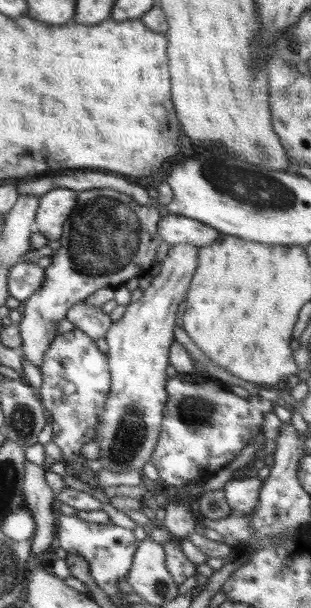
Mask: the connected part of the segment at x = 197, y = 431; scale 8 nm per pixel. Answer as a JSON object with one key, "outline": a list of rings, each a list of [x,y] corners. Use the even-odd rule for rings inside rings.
{"outline":[[[178,373],[172,378],[167,378],[166,391],[168,399],[164,409],[164,420],[161,422],[161,433],[151,456],[154,467],[160,474],[159,481],[180,488],[194,481],[207,482],[222,467],[229,465],[236,455],[240,453],[250,439],[262,432],[265,413],[272,413],[272,402],[259,395],[250,395],[240,398],[218,380],[208,375],[197,373]]]}

